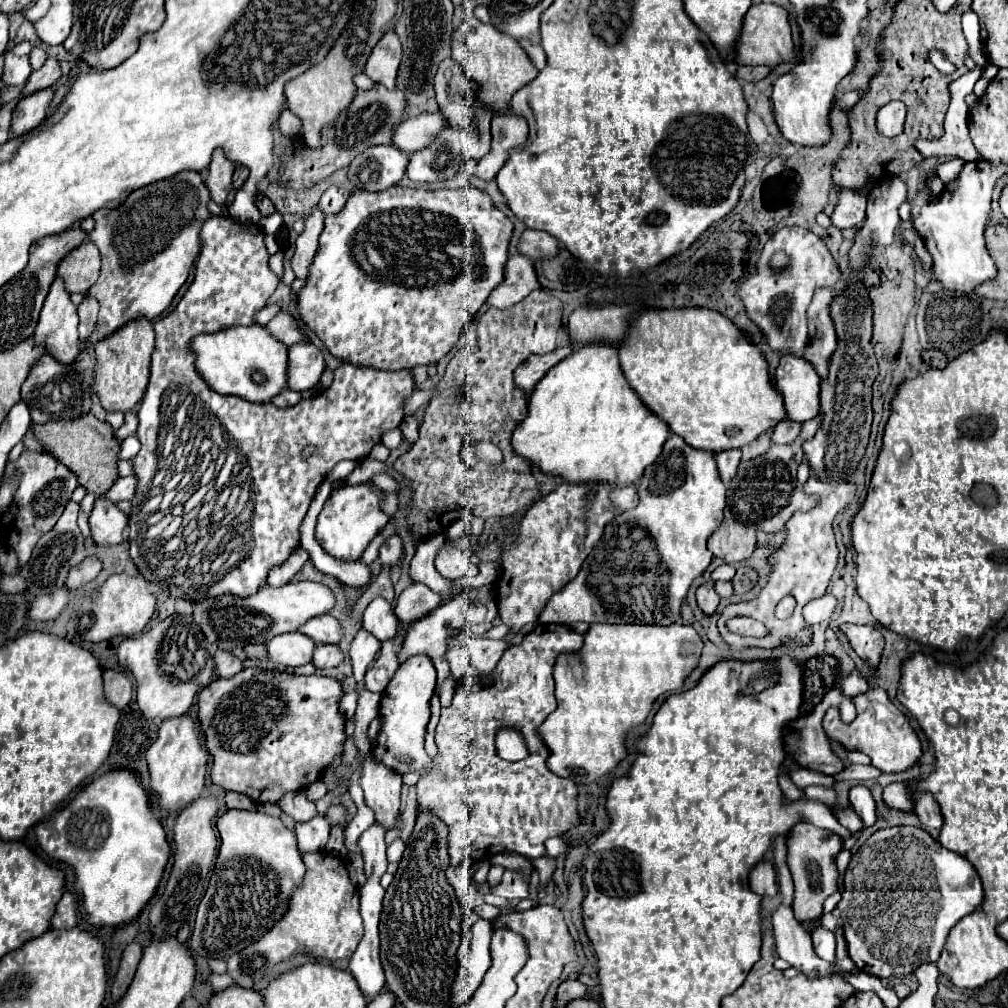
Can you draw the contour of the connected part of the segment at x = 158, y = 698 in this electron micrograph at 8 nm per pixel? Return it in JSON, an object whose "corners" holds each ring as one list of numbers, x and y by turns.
{"corners":[[172,617,170,619,164,619,156,625,152,625,148,631,144,631,142,635,138,637,130,637,130,639,124,639,118,647,118,663,128,669,136,681,136,703,138,703,138,709,140,713,146,717,146,719,172,719,172,717,180,717,184,715,190,707,192,707,192,701,196,697,196,693,210,683,210,679,204,679,204,677,194,677,186,683,174,683,170,679,170,675,164,675,160,665,158,665,158,649,160,649,160,641,164,637,164,633,168,631,168,625,172,623]]}

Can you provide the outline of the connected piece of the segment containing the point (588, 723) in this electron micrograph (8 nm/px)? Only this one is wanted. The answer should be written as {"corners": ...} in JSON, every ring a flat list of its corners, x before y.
{"corners":[[596,623,584,635,584,643,576,653,562,653,554,663,558,709,540,725,540,739,548,745,548,769,560,777,570,777,570,767,584,769,602,777,616,769,626,757,626,731,644,723,652,703,662,695,684,685,686,677,698,663,702,641,692,625,636,625,636,623]]}

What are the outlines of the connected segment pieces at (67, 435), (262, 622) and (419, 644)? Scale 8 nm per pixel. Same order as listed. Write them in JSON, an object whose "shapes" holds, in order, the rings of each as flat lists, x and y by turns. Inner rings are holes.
{"shapes":[[[92,413,70,419,70,421,48,421,44,425,32,423,32,433,44,451,52,453,60,463,64,463,76,477,78,483,94,495,102,495,116,481,116,465,120,441,114,437,114,431,108,423,98,421]],[[312,581,286,583,282,587,264,583,252,597,232,597,228,593,224,597,206,597,204,601,194,601,192,605,194,623,200,625,206,639,218,645,218,649,232,651,234,647,246,647,250,643,266,643,270,637,296,631,302,623,316,615,330,613,334,607,334,593]],[[488,585,488,587,482,587,482,589,466,591,466,593,458,595,458,597,454,597,452,601,442,603,442,605,440,605,438,609,434,609,428,617,422,617,420,621,412,623,412,625,406,629,406,635,404,635,404,639,402,639,402,647,400,647,400,651,398,651,398,661,402,663,402,661,406,661,406,659,412,657,412,655,428,655,430,661,434,663,436,671,438,671,438,689,440,689,442,681,450,677,450,667,448,667,448,663,444,661,444,653,446,653,446,649,448,649,450,631,452,631,452,629,462,629,462,627,466,625,466,621,468,621,466,609,468,609,470,605,482,605,482,607,486,607,486,617,484,617,484,621,494,621,494,619,498,617,498,607,496,607,496,599,494,599,494,589,492,589,490,585]]]}

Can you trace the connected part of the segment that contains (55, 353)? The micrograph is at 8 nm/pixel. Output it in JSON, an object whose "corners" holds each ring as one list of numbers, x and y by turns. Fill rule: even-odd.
{"corners":[[56,277,50,287,34,331,34,341,62,365,70,365,80,353,78,313,64,289,62,277]]}

